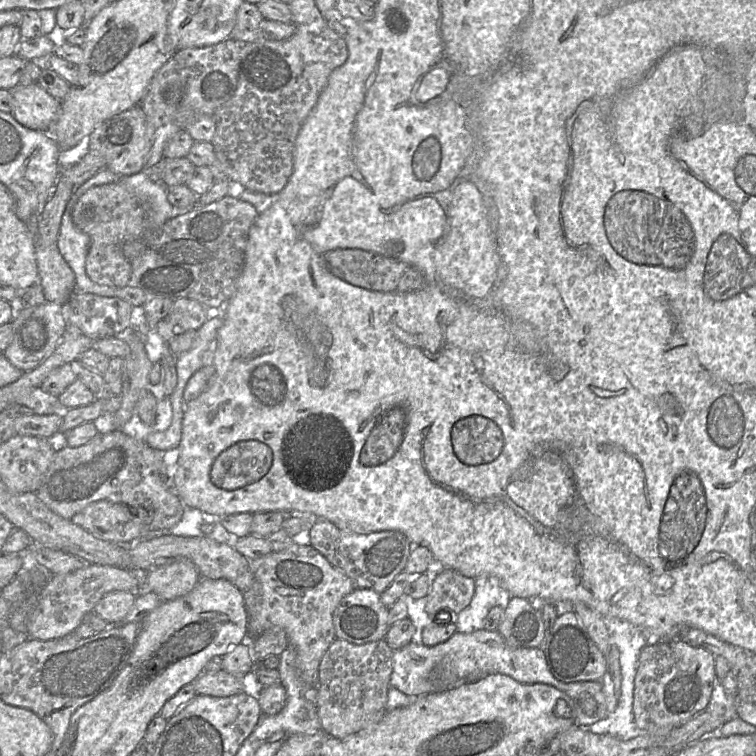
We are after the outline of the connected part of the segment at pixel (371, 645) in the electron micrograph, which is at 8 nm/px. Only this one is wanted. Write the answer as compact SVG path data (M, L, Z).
M335 639L323 654L318 671L317 708L321 730L345 738L378 722L386 713L393 650L384 639L353 644Z

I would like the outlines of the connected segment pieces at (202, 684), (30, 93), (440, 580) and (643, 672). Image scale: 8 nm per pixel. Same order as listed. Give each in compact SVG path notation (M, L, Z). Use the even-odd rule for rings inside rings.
M221 669L213 673L203 672L193 681L197 695L227 697L244 691L242 677Z
M18 84L11 91L11 114L24 127L47 132L57 119L61 102L50 96L38 84Z
M443 569L432 576L426 612L434 616L442 609L451 609L459 614L471 603L474 594L475 579L453 569Z
M683 639L650 641L641 649L634 681L633 714L637 726L650 736L666 737L672 729L690 720L708 706L716 683L715 656L708 650Z

